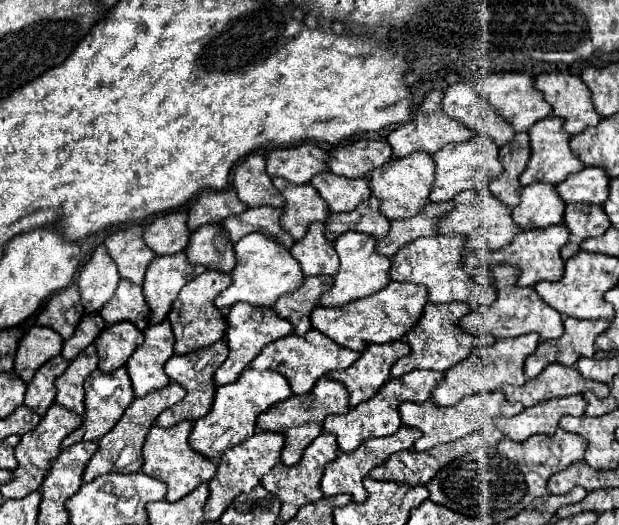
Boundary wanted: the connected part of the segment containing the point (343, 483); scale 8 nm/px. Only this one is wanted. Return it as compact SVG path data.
M402 426L398 432L394 432L392 436L386 436L386 438L370 438L366 442L362 442L354 452L340 452L338 458L334 462L330 462L326 466L326 472L324 472L324 478L322 478L322 492L326 496L336 496L336 494L350 494L356 502L364 502L366 500L366 490L362 486L362 480L364 476L368 476L368 472L376 466L382 466L390 454L394 452L400 452L400 450L408 450L414 446L414 442L422 436L420 430L416 428L408 428L408 426Z

